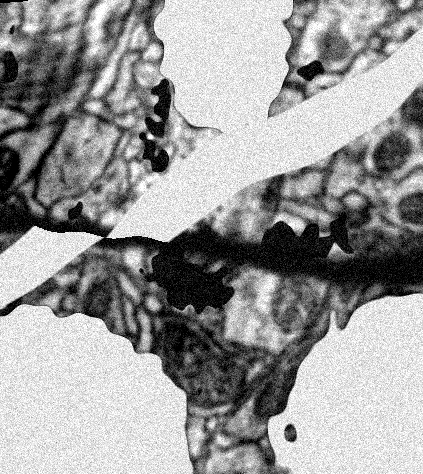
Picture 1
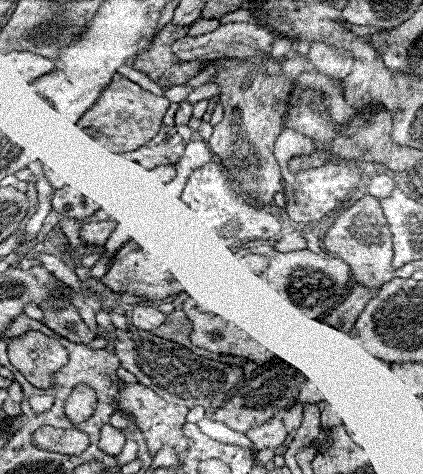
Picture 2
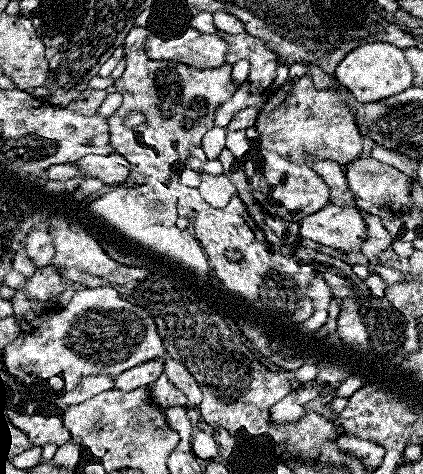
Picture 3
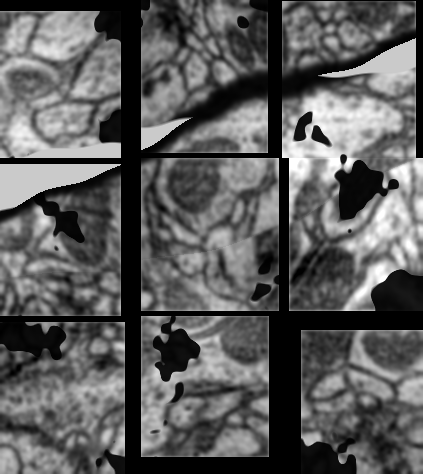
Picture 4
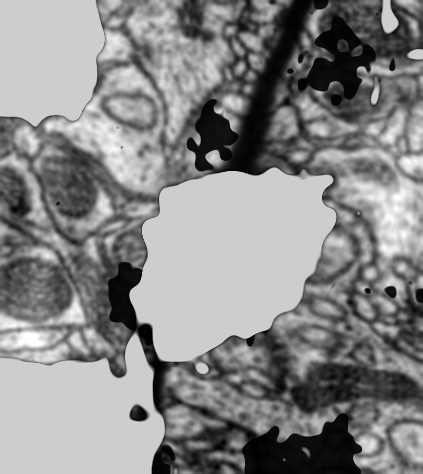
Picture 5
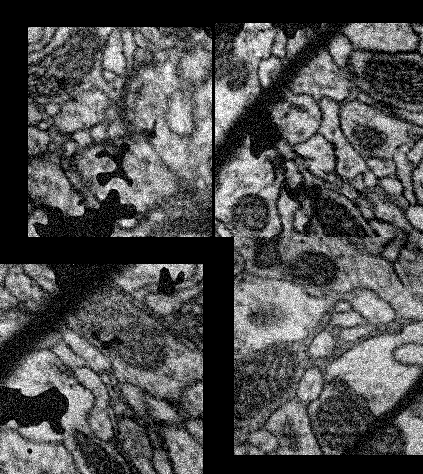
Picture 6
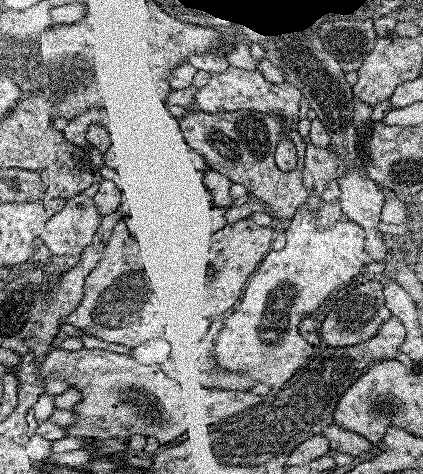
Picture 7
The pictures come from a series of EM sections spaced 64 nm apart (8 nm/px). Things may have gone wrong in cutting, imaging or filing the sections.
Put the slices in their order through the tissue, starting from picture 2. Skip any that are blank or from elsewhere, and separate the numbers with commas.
2, 1, 5, 6, 3, 4, 7

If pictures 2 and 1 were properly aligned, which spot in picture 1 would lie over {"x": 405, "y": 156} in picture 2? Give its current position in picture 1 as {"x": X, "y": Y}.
{"x": 395, "y": 233}

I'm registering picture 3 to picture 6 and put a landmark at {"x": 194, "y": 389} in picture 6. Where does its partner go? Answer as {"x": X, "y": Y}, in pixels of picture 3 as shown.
{"x": 272, "y": 415}

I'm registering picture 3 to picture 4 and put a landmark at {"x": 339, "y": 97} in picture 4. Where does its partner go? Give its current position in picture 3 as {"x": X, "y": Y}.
{"x": 137, "y": 195}

